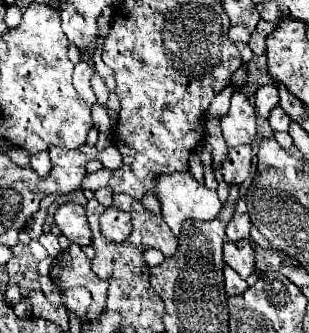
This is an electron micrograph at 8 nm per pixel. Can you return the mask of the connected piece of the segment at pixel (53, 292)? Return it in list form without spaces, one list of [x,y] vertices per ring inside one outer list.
[[[40,277],[38,281],[40,281],[40,287],[42,287],[44,295],[50,299],[50,303],[60,303],[62,291],[58,289],[58,285],[54,285],[54,283],[50,281],[50,277]]]

